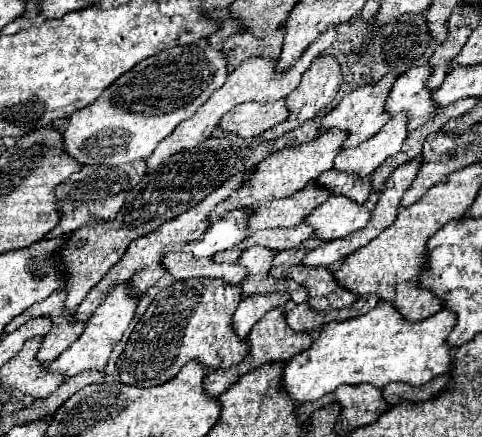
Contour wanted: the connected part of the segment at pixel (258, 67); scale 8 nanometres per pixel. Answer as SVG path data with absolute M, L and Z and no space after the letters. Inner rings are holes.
M334 27L330 31L326 31L320 39L316 39L306 51L304 55L294 63L294 67L290 71L286 71L284 75L278 75L274 71L276 67L276 61L268 61L268 59L248 59L244 61L242 65L236 67L236 71L232 71L226 79L226 83L196 111L194 117L190 117L190 121L182 123L182 127L178 127L178 131L174 131L174 135L170 135L170 139L164 139L162 143L158 143L158 147L154 149L154 153L150 155L150 159L146 159L146 167L148 169L158 169L158 165L162 165L162 161L170 159L170 155L176 155L176 153L182 153L182 151L190 151L194 149L198 143L206 141L212 131L216 129L216 123L218 119L228 113L232 107L236 107L238 103L244 103L244 101L258 101L258 103L274 103L278 99L284 99L298 83L300 83L300 77L302 73L310 67L310 63L314 61L314 57L318 53L322 53L324 49L328 49L336 39L336 31ZM202 133L202 135L200 135Z

